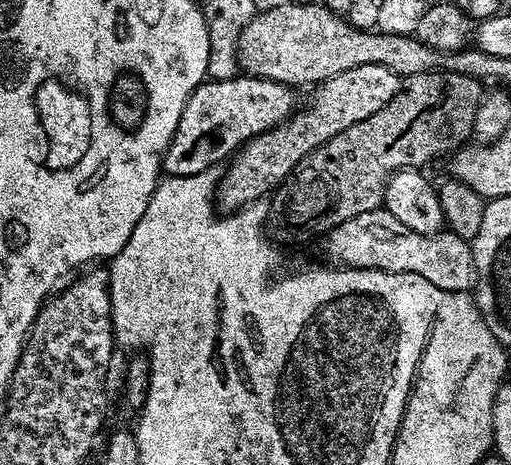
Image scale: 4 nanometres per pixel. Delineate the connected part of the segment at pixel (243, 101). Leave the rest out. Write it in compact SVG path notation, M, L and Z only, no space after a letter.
M246 73L234 79L204 82L191 94L181 121L177 121L175 135L163 152L162 170L170 175L196 175L218 168L219 162L230 160L250 139L286 123L297 107L295 95L284 83L256 79Z

